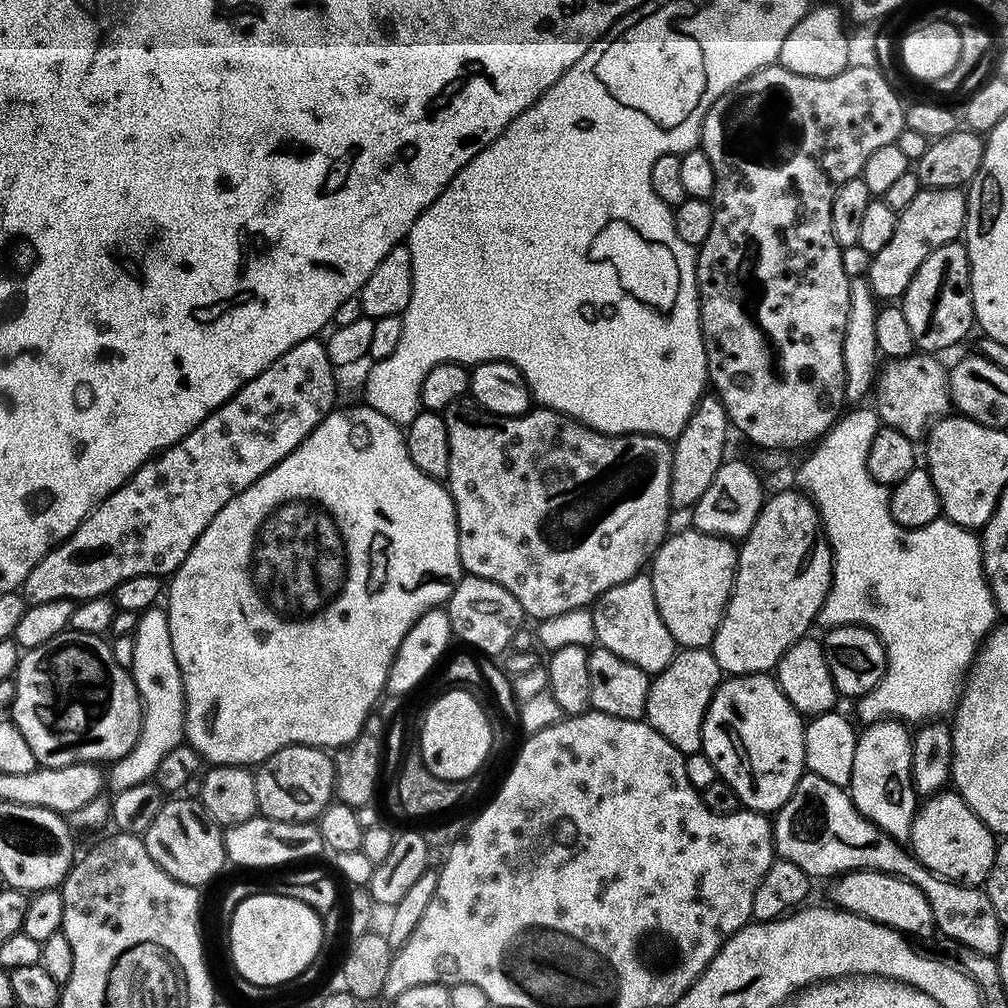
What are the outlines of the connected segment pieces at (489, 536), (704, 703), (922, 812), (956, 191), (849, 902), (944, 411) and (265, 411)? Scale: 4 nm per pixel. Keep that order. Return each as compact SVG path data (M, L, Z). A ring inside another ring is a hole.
M457 402L444 409L446 430L450 434L450 470L446 487L452 493L456 503L456 528L458 529L458 564L469 576L490 578L498 586L506 586L522 606L525 617L533 621L549 620L572 612L576 608L588 608L599 600L601 594L626 582L637 575L640 568L653 555L654 549L661 543L660 532L667 533L668 512L670 513L670 474L672 473L672 444L662 436L648 436L645 432L630 432L622 436L613 436L606 432L597 432L587 428L571 416L563 416L552 408L543 406L529 410L523 416L495 416L484 411L475 402Z
M685 648L677 651L670 666L651 677L644 711L646 723L658 730L658 734L662 734L662 738L666 738L666 742L670 742L670 746L680 752L691 754L701 751L706 710L721 679L718 662L708 648Z
M941 790L927 797L917 807L916 816L912 819L912 855L935 876L955 884L983 885L990 874L990 866L994 866L997 843L997 837L984 825L982 818L966 806L960 793L955 790Z
M930 188L917 194L914 202L910 202L906 210L898 213L894 235L890 237L888 245L871 257L866 277L872 295L880 300L884 299L881 300L884 302L899 301L906 286L910 286L910 278L914 278L918 266L922 266L922 262L926 262L926 258L930 258L930 254L938 250L938 246L946 246L961 239L967 209L967 195L959 188Z
M861 870L845 872L829 884L832 884L828 888L829 894L832 895L831 903L845 912L853 912L870 922L892 928L909 937L933 935L936 923L934 910L930 910L930 902L926 902L926 896L918 890L918 886L901 876Z
M913 354L887 361L874 384L874 407L885 428L893 428L913 442L925 439L926 433L937 420L949 415L948 368L943 359L932 354Z
M313 338L294 345L262 374L247 380L223 406L205 418L186 438L164 449L145 462L125 484L93 508L82 523L56 547L50 548L38 566L24 579L22 595L29 604L68 599L73 602L107 596L126 578L138 574L167 577L182 566L194 542L210 526L214 514L242 490L249 488L282 458L286 458L333 411L336 400L336 376L330 358L326 358L324 340Z

